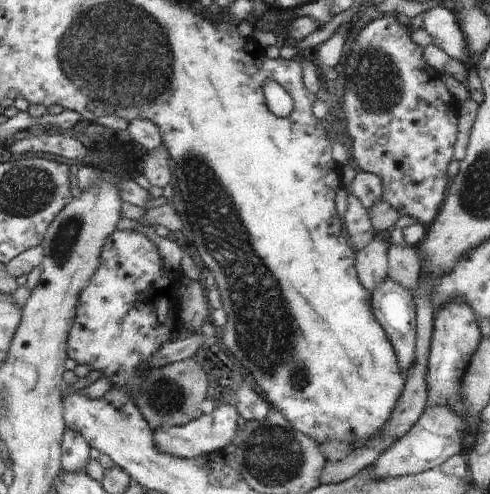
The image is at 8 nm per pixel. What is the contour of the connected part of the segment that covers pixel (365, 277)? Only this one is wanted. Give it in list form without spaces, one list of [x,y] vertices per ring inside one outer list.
[[[375,236],[366,248],[356,253],[355,265],[358,282],[371,295],[388,278],[388,247],[389,244],[386,244],[382,238]]]

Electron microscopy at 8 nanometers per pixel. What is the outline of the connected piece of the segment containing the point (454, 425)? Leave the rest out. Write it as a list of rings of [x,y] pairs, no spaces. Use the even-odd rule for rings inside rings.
[[[427,406],[420,416],[420,420],[410,429],[408,434],[404,434],[398,442],[390,446],[380,458],[371,464],[374,476],[398,477],[402,475],[416,474],[439,467],[445,460],[454,454],[460,454],[463,449],[464,436],[466,436],[466,426],[464,420],[450,408],[446,406]]]

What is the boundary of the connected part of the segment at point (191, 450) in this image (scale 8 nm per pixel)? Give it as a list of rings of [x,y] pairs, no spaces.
[[[220,403],[210,414],[203,414],[194,420],[188,426],[172,427],[162,426],[162,428],[154,429],[154,440],[158,445],[158,450],[162,454],[172,454],[180,458],[190,459],[200,456],[200,454],[211,453],[214,451],[222,451],[226,445],[235,440],[235,435],[240,428],[238,427],[238,418],[240,414],[236,405]]]

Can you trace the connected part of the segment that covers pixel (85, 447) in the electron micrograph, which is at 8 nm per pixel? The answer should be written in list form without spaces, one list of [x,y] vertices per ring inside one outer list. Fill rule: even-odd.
[[[68,430],[63,443],[63,470],[67,474],[88,473],[90,454],[92,446],[77,431]]]

